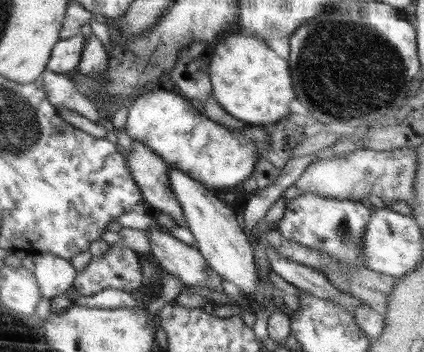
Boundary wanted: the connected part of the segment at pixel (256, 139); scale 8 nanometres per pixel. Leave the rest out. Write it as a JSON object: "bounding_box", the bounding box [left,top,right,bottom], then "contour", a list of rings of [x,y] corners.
{"bounding_box":[125,86,270,191],"contour":[[[160,86],[131,100],[128,109],[125,127],[130,138],[147,144],[168,166],[178,167],[211,191],[232,190],[248,179],[259,156],[265,155],[270,146],[266,126],[247,123],[242,130],[228,130],[202,115],[185,96]]]}

